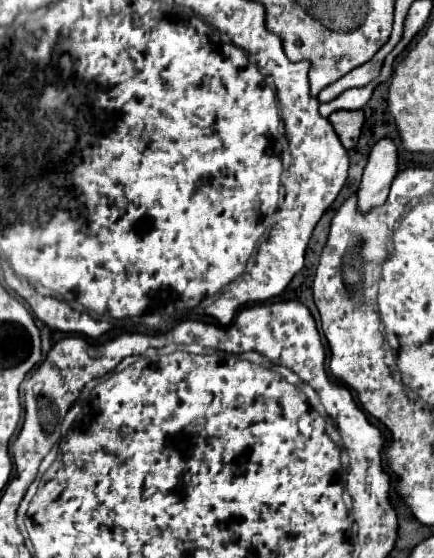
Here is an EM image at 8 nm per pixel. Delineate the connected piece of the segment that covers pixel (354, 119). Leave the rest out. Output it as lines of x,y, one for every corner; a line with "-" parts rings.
335,111
329,115
329,121
339,137
339,141
343,143
345,149
353,149
357,145
357,139
361,135
361,127
363,127
363,111

